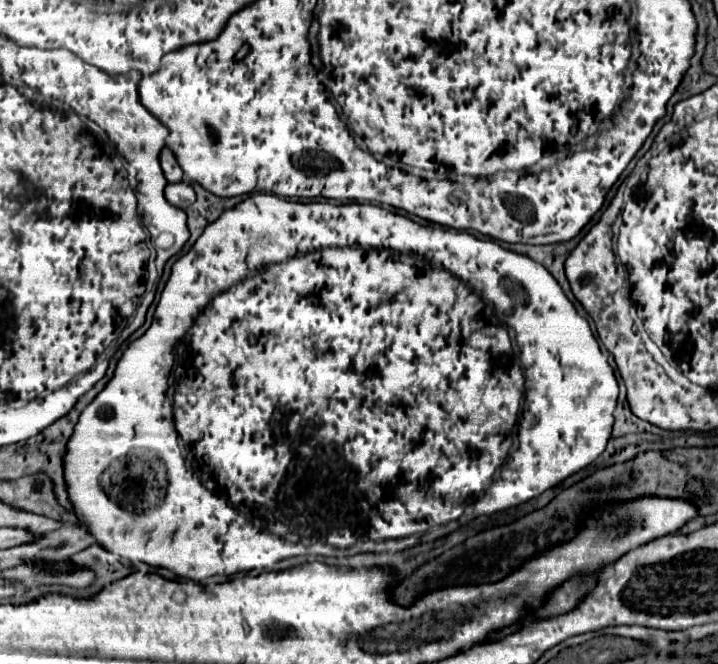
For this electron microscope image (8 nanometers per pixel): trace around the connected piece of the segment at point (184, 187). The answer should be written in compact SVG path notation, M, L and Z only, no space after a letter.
M187 182L167 184L167 188L165 188L165 198L167 198L173 206L187 210L187 208L195 202L195 190L193 190L193 186L187 184Z

